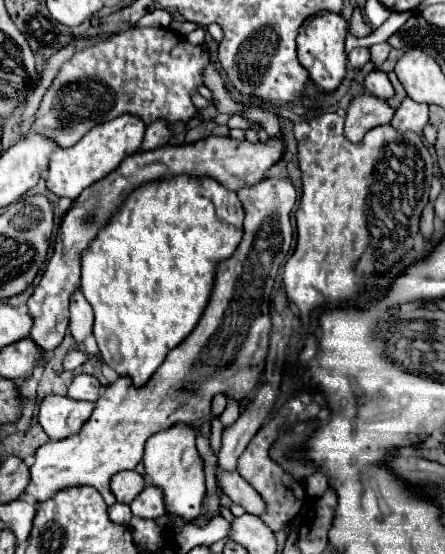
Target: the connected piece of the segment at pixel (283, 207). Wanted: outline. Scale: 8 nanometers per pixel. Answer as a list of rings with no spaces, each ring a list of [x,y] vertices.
[[[263,179],[253,187],[237,191],[237,197],[245,209],[245,233],[233,257],[219,263],[211,301],[201,321],[197,323],[193,333],[167,355],[163,365],[153,373],[153,377],[147,381],[145,387],[137,389],[131,385],[129,377],[119,377],[115,383],[111,383],[105,389],[103,397],[97,401],[97,407],[89,417],[89,421],[83,425],[81,435],[71,435],[61,441],[49,441],[37,449],[35,463],[29,469],[31,483],[25,489],[25,495],[33,497],[35,503],[43,503],[45,499],[51,499],[53,495],[57,495],[57,491],[63,491],[69,487],[91,485],[103,495],[107,505],[113,505],[117,499],[109,489],[111,477],[123,469],[135,469],[135,465],[143,459],[145,441],[153,433],[169,429],[179,421],[195,423],[195,421],[207,419],[207,415],[211,413],[211,399],[217,393],[227,393],[229,387],[241,397],[247,393],[251,395],[253,389],[257,387],[259,375],[263,373],[263,367],[265,367],[265,357],[269,347],[269,331],[271,331],[269,297],[271,297],[271,289],[273,289],[279,265],[285,261],[291,247],[293,229],[289,223],[289,213],[295,205],[297,193],[287,179]]]

